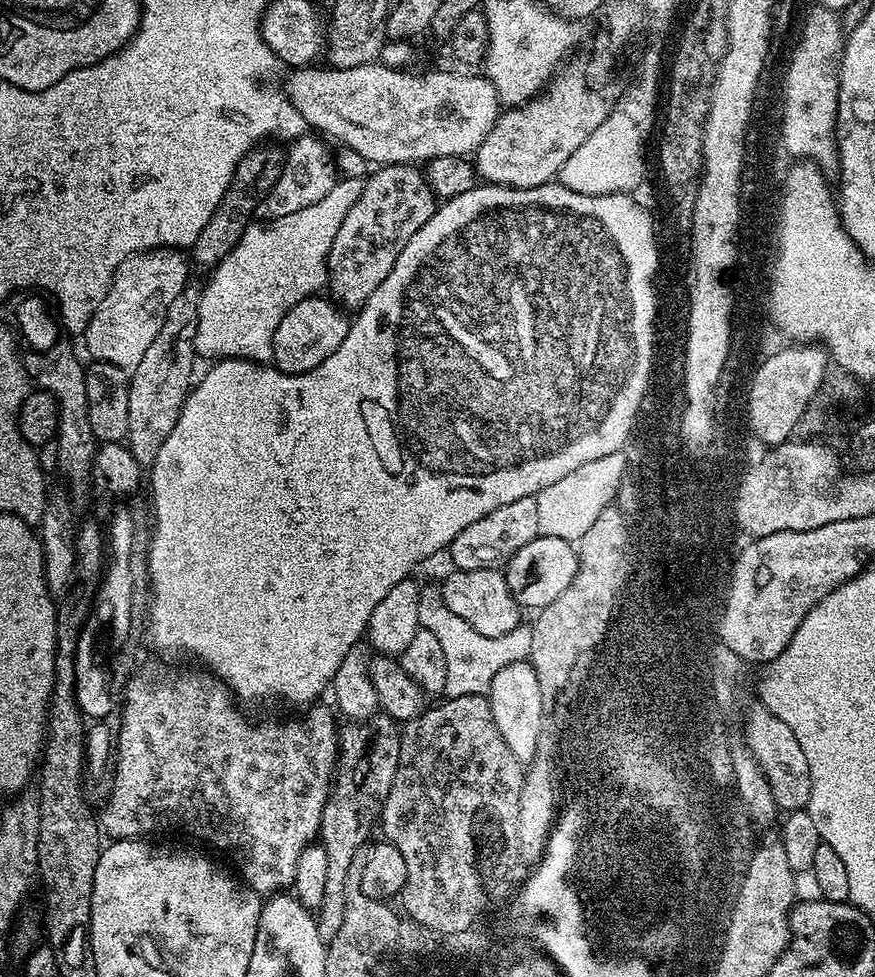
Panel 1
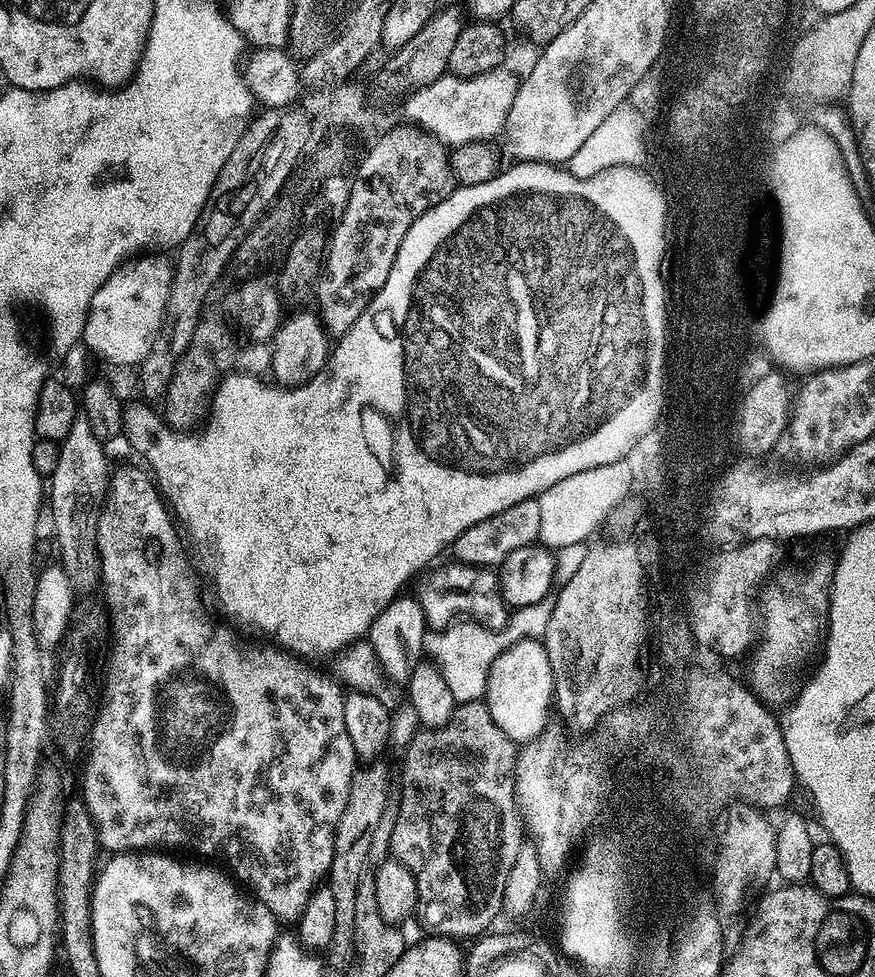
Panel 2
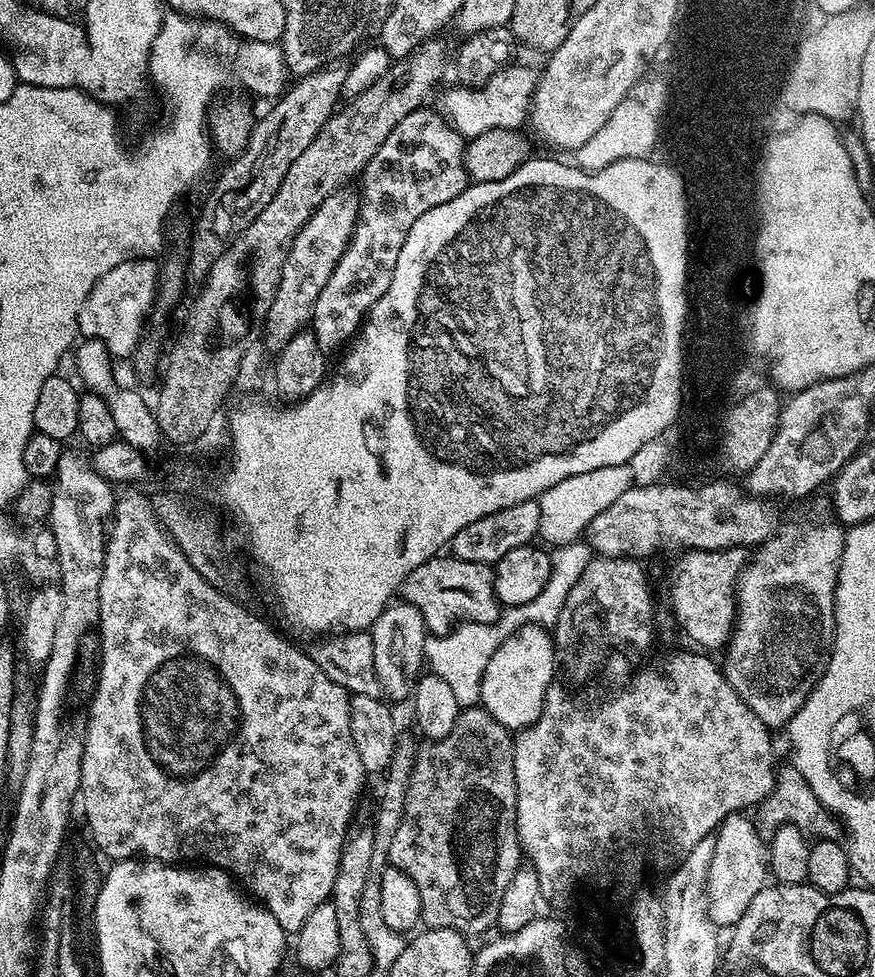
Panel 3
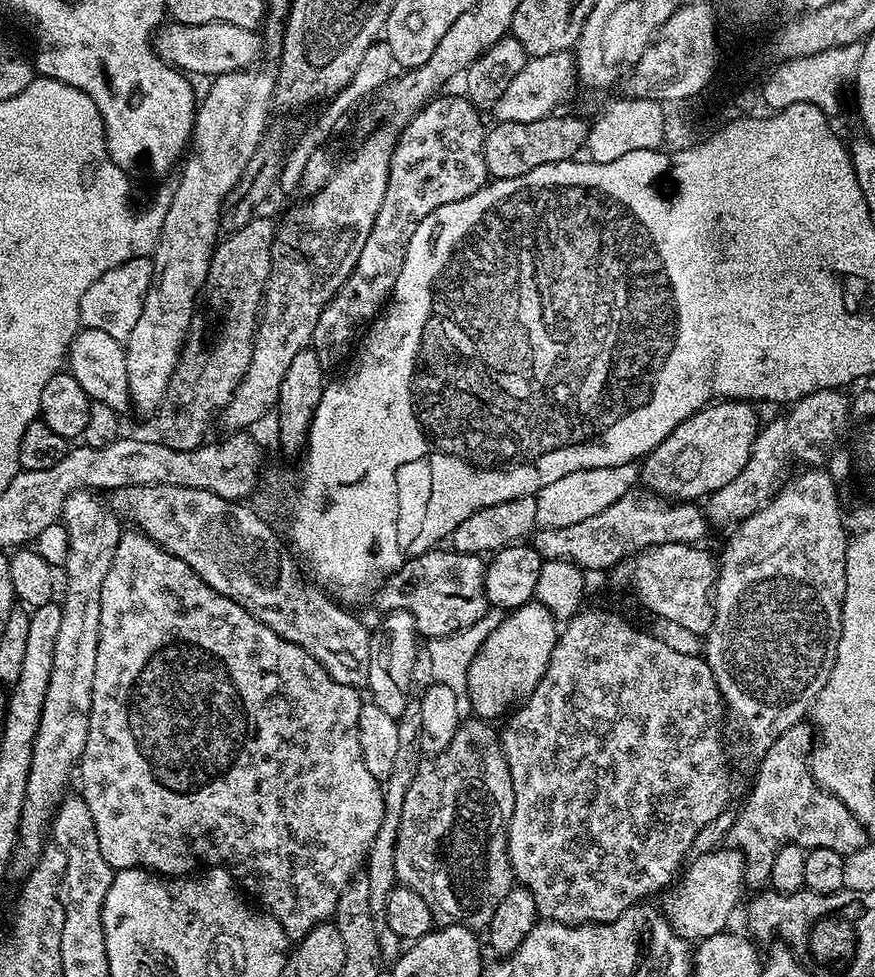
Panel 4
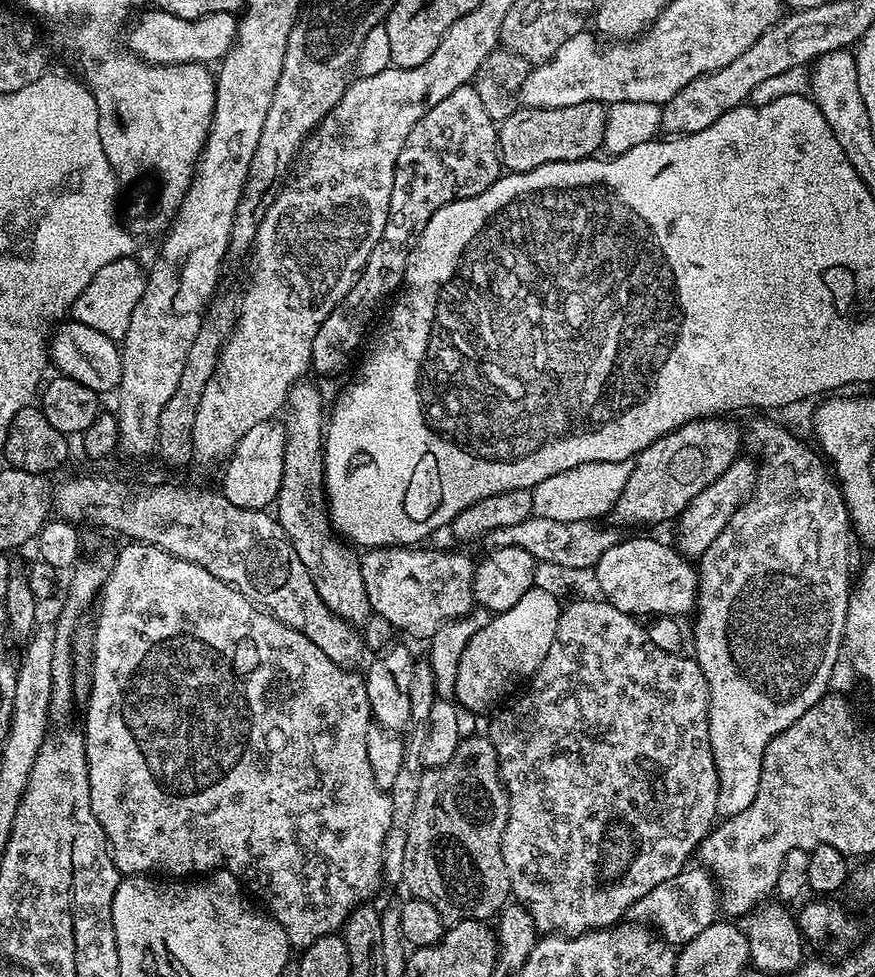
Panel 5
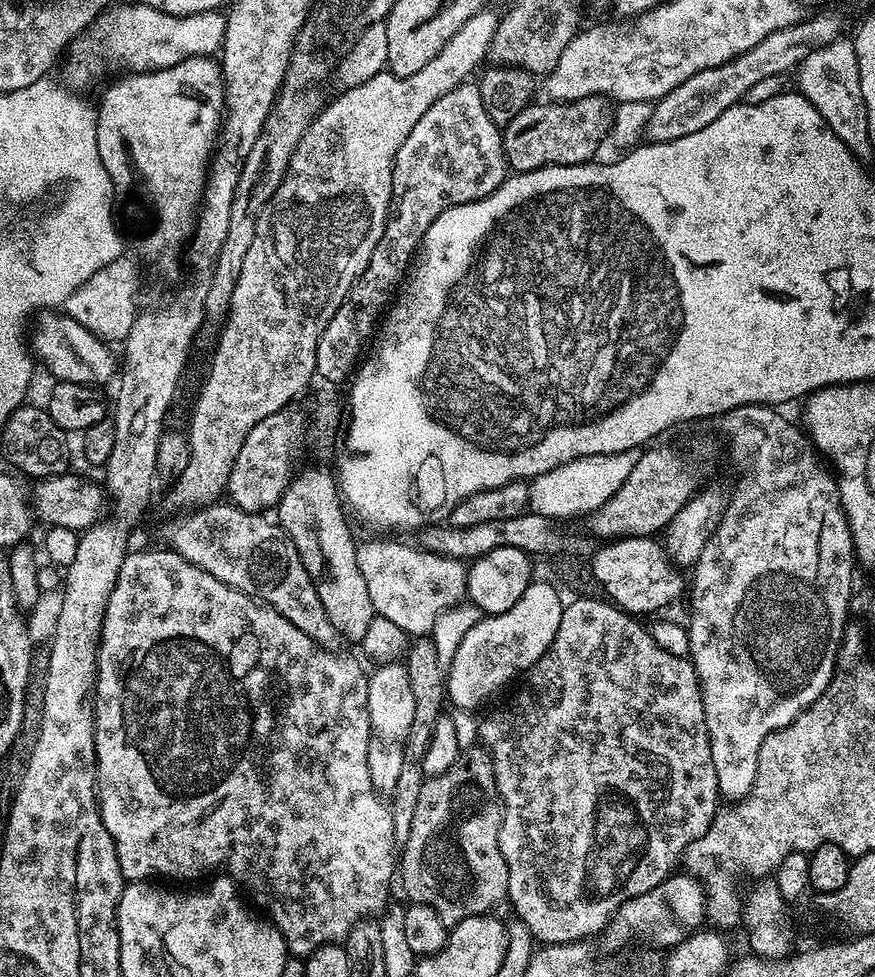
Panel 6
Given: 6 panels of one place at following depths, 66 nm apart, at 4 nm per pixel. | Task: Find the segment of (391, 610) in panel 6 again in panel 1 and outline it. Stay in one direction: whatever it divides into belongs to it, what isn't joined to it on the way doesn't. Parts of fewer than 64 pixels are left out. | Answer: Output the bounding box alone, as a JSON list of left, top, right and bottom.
[439,568,521,638]

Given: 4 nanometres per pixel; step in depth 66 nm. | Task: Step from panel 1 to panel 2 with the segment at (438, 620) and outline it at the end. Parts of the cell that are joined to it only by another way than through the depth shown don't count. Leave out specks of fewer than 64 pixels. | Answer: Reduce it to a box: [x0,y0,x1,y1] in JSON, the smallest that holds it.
[424,599,552,704]

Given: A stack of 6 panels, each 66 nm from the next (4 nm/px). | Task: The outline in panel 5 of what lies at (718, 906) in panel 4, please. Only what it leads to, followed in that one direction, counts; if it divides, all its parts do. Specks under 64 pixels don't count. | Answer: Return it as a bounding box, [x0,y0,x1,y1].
[630,867,718,946]

